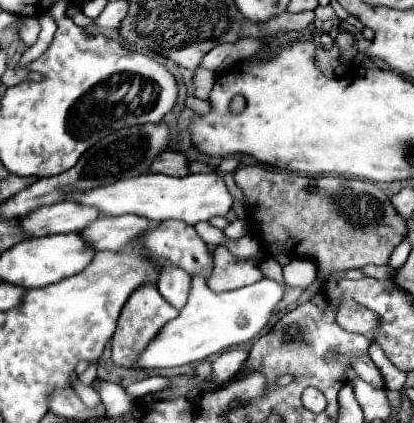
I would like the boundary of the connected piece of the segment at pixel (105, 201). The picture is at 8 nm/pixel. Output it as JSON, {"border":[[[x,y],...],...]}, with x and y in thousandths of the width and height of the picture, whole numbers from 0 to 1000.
{"border":[[[348,409],[348,414],[333,414],[333,418],[314,418],[314,423],[290,423],[285,433],[271,433],[271,437],[251,437],[251,442],[237,442],[237,447],[222,447],[222,452],[203,452],[203,456],[174,456],[164,442],[155,442],[155,452],[169,456],[164,475],[184,475],[184,480],[198,480],[198,485],[227,485],[246,508],[319,504],[319,508],[357,513],[367,522],[435,518],[454,532],[502,522],[522,508],[546,508],[560,494],[560,461],[551,456],[551,442],[546,442],[536,414],[527,414],[527,409],[478,409],[478,414],[449,414],[449,418],[406,418],[406,414],[386,414],[386,409]]]}

